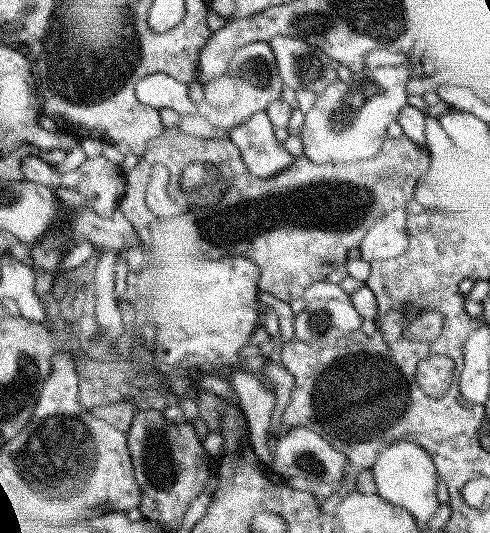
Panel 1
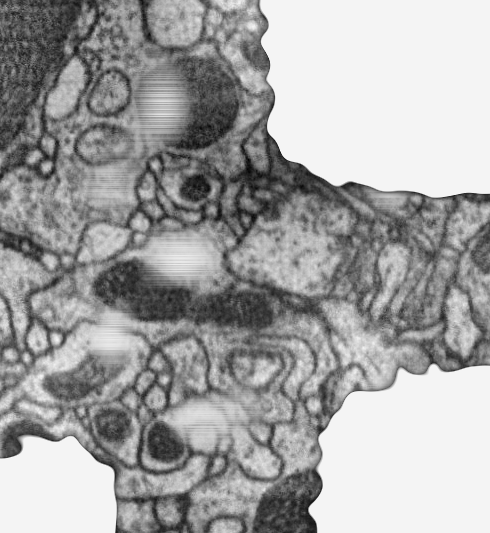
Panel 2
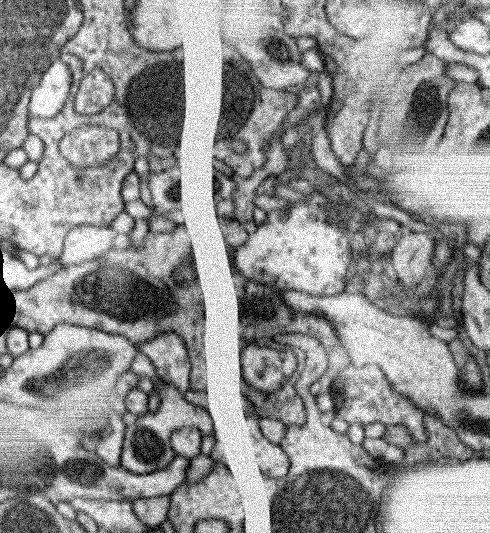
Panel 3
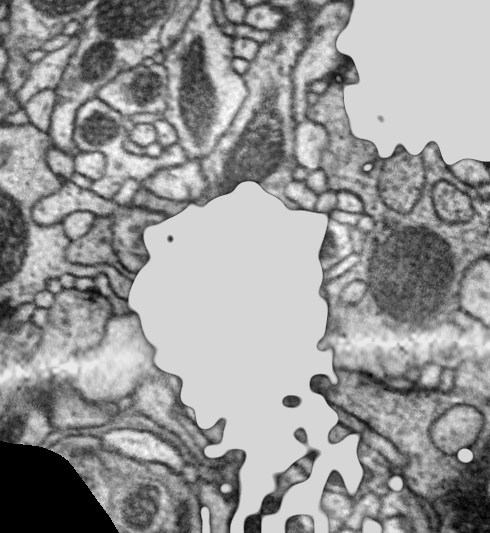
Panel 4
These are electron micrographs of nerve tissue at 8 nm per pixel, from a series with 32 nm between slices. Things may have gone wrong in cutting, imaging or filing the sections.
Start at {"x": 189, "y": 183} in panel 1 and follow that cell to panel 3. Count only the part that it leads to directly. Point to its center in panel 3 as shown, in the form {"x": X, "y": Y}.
{"x": 265, "y": 370}

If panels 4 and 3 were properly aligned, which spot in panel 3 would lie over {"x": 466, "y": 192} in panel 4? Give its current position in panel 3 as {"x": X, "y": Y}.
{"x": 77, "y": 81}

